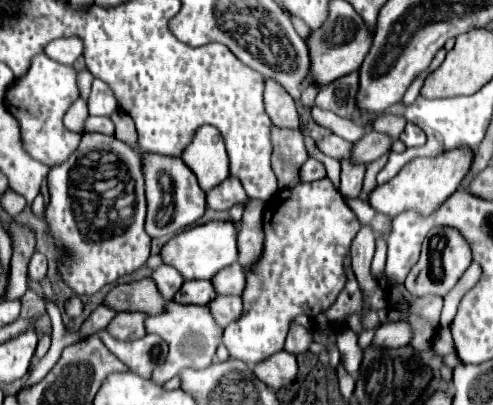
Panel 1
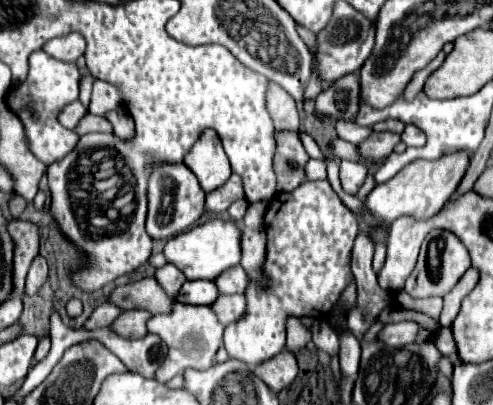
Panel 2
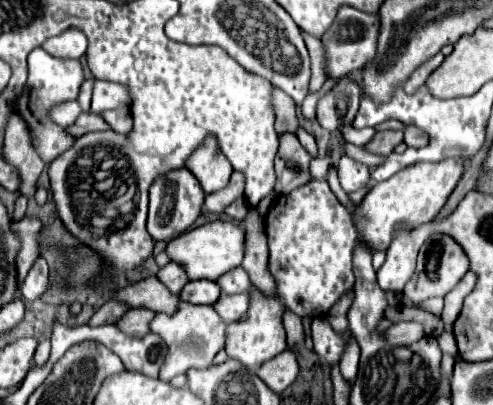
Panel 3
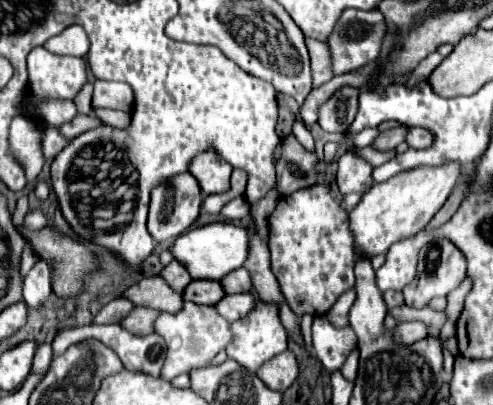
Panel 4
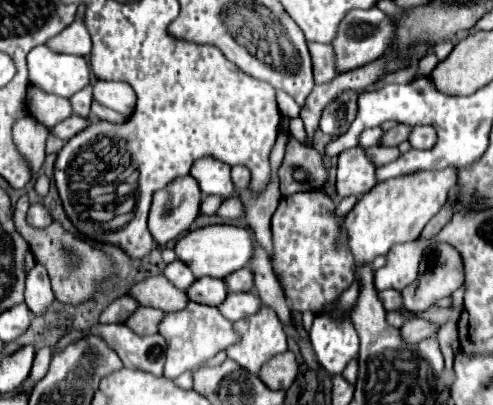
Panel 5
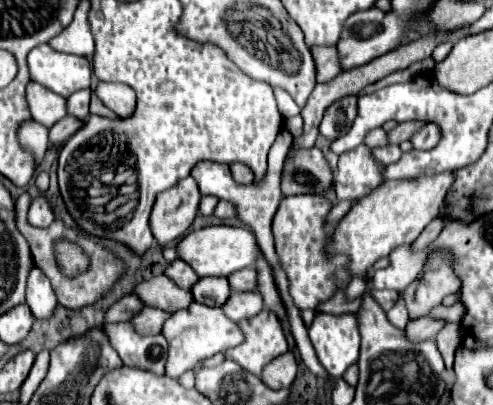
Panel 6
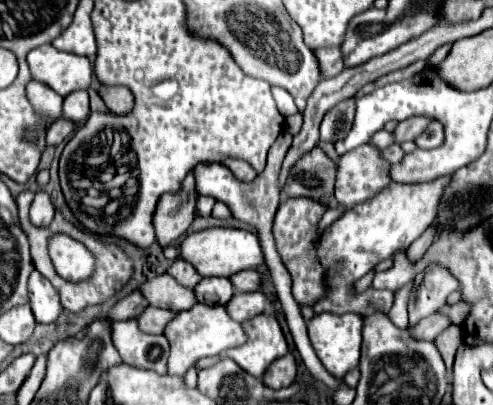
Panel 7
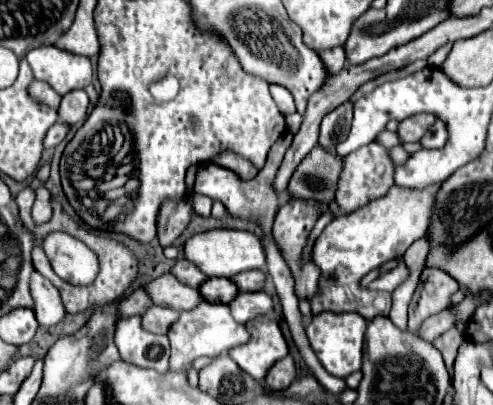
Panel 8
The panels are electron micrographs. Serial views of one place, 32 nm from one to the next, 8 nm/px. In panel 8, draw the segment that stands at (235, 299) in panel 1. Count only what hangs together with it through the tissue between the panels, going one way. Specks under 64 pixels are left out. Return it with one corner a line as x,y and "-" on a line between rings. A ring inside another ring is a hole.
260,290
260,292
242,292
228,306
230,306
230,312
232,312
234,320
238,320
242,324
246,324
248,320
252,320
256,316
272,314
272,298
264,290

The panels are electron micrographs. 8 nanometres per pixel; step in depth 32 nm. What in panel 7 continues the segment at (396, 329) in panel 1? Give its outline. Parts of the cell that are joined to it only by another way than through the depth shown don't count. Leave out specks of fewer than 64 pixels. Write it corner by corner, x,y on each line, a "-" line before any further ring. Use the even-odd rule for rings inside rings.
432,314
432,316
428,316
428,318
422,318
420,324
408,328
408,332
410,332
416,340
434,340
448,324
450,324
450,320
448,320
446,316

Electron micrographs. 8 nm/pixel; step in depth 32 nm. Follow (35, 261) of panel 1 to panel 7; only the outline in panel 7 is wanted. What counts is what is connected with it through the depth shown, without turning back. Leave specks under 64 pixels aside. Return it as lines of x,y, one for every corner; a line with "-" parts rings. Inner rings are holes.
32,270
28,278
28,304
32,308
34,318
46,324
54,322
62,312
58,292
52,288
50,280
44,278
38,270

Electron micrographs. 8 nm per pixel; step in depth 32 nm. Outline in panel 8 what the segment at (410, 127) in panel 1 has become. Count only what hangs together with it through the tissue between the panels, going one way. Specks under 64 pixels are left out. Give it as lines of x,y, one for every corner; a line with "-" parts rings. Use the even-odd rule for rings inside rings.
436,120
428,132
418,140
422,144
422,148
442,148
444,146
444,140
446,140
446,128
444,128
444,122

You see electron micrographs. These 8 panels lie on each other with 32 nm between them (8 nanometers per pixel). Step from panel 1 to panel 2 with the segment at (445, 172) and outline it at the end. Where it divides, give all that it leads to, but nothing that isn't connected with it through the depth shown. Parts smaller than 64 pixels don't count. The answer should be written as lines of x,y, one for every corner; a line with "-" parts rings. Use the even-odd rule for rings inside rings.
452,152
452,154
446,154
438,160
414,160
412,164
402,168
392,180
388,180
384,184
376,184
376,188
366,198
368,210
376,216
378,224
380,224
378,228
370,228
374,240
386,242
386,236
390,232
390,224
404,214
412,214
414,218
434,216
456,192
462,176
466,174
468,164
470,164
468,152

